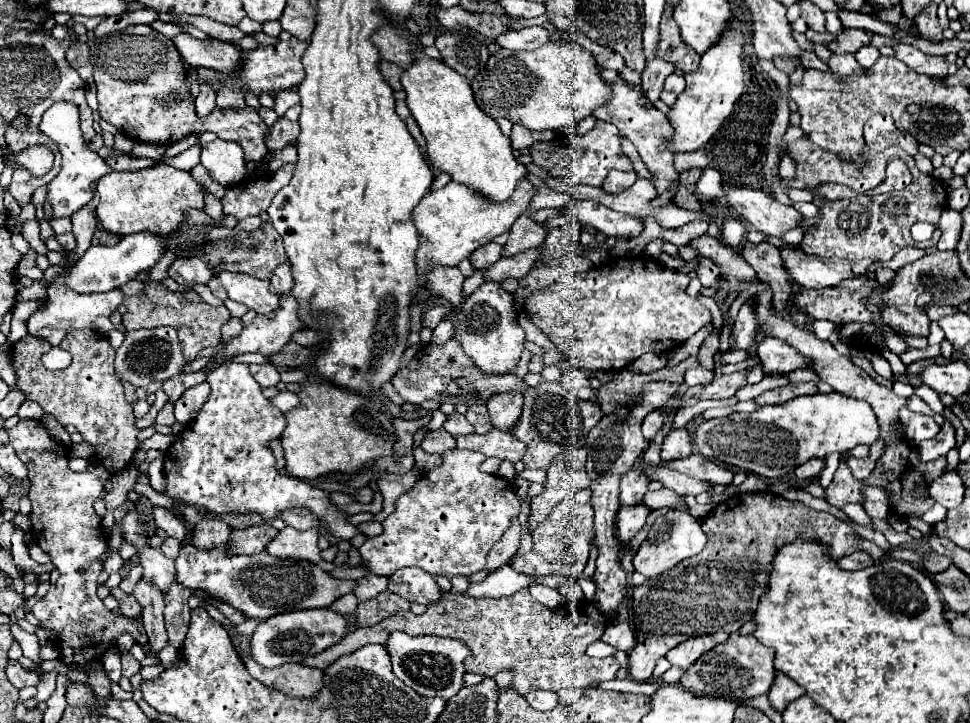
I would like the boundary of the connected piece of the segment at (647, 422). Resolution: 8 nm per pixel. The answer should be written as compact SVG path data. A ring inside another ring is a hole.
M650 412L646 418L644 418L644 424L642 424L642 432L644 432L644 438L646 440L652 440L652 436L656 436L656 432L664 426L664 416L660 412Z

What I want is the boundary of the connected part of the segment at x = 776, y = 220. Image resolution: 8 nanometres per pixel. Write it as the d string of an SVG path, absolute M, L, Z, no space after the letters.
M722 184L726 202L734 208L744 220L748 220L764 236L782 236L786 230L792 230L802 220L802 214L792 206L780 204L772 194L764 190L752 190L744 186Z

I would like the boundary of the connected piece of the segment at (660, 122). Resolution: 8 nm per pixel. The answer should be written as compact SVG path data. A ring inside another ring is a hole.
M622 80L610 82L610 88L612 88L610 100L608 100L602 108L594 110L592 116L594 116L596 120L612 122L612 124L620 130L620 134L622 134L624 138L628 138L628 140L638 148L638 154L640 154L642 162L644 162L646 168L654 174L654 186L656 186L658 194L662 194L670 184L678 184L678 194L676 194L676 202L674 202L674 204L680 206L680 208L686 208L686 210L702 210L702 204L700 204L698 200L694 200L694 198L686 192L686 188L680 184L678 172L674 170L674 164L672 164L672 160L674 160L672 152L658 152L660 144L664 144L664 140L668 140L668 132L672 132L672 130L670 130L670 124L668 124L668 120L666 120L666 116L654 108L654 104L646 98L644 92L630 88L626 82L622 82Z

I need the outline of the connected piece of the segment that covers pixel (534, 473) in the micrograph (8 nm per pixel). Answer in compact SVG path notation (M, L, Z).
M524 468L516 476L522 478L522 480L528 480L528 482L540 482L540 484L546 482L546 472L544 470L528 470L528 468Z

